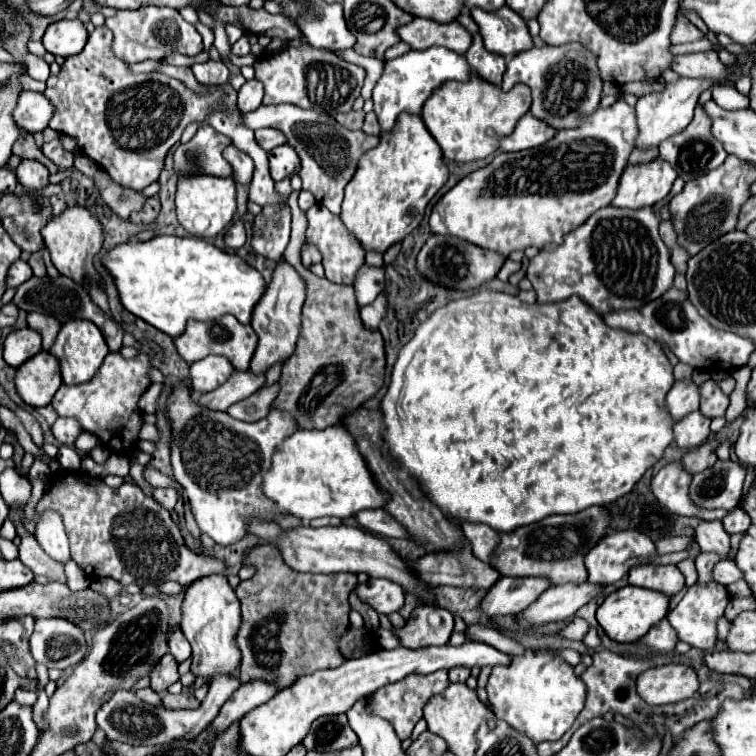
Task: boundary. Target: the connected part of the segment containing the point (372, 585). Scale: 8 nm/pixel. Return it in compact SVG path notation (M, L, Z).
M368 579L366 583L356 585L356 593L364 603L372 605L378 613L384 615L400 611L406 597L406 591L388 579Z

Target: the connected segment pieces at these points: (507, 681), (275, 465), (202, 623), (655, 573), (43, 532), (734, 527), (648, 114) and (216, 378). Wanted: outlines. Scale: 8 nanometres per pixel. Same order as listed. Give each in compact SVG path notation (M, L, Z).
M526 649L524 655L510 655L512 663L508 667L492 667L486 691L488 699L494 707L494 715L502 721L506 721L516 731L522 731L528 735L536 745L542 741L556 741L560 739L574 723L578 713L584 707L586 699L586 687L580 677L574 675L574 667L564 663L556 649Z
M342 423L290 435L274 451L272 467L262 485L264 493L276 501L282 511L302 521L324 515L348 519L356 511L384 507L384 491L372 483L372 475L368 475L368 467L364 467L364 459L360 459L360 451L356 451L356 439L348 435Z
M206 575L186 587L182 601L182 631L192 645L192 673L212 679L218 673L234 673L240 651L234 637L240 629L240 601L224 575Z
M638 565L630 569L628 583L672 597L684 589L684 575L676 565Z
M44 511L44 515L40 515L40 523L36 525L34 539L52 559L60 563L66 563L70 559L68 537L66 537L62 519L60 515L56 515L56 511Z
M734 507L724 519L722 519L722 523L724 523L724 529L732 535L732 533L744 533L748 527L750 527L750 517L748 517L748 513L744 511L744 509L740 509L740 507Z
M680 77L678 81L666 83L666 87L658 93L650 93L638 99L636 103L636 113L638 113L638 129L640 135L636 139L636 147L650 147L650 145L660 145L664 139L684 131L684 127L692 121L694 117L694 107L698 103L698 97L702 91L710 89L714 83L708 83L708 79L686 79Z
M208 355L208 357L190 365L192 389L198 391L198 393L214 391L232 375L232 371L234 371L234 367L226 357Z

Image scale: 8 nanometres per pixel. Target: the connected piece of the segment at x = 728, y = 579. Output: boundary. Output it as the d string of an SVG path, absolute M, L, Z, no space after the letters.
M724 559L724 561L720 561L720 563L714 565L712 577L720 585L730 585L730 583L742 579L742 571L736 567L736 563L732 559Z

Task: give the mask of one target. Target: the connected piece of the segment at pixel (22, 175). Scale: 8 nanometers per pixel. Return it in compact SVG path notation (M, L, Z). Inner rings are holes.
M22 159L16 167L16 177L28 193L40 193L48 185L48 175L50 171L34 159Z

